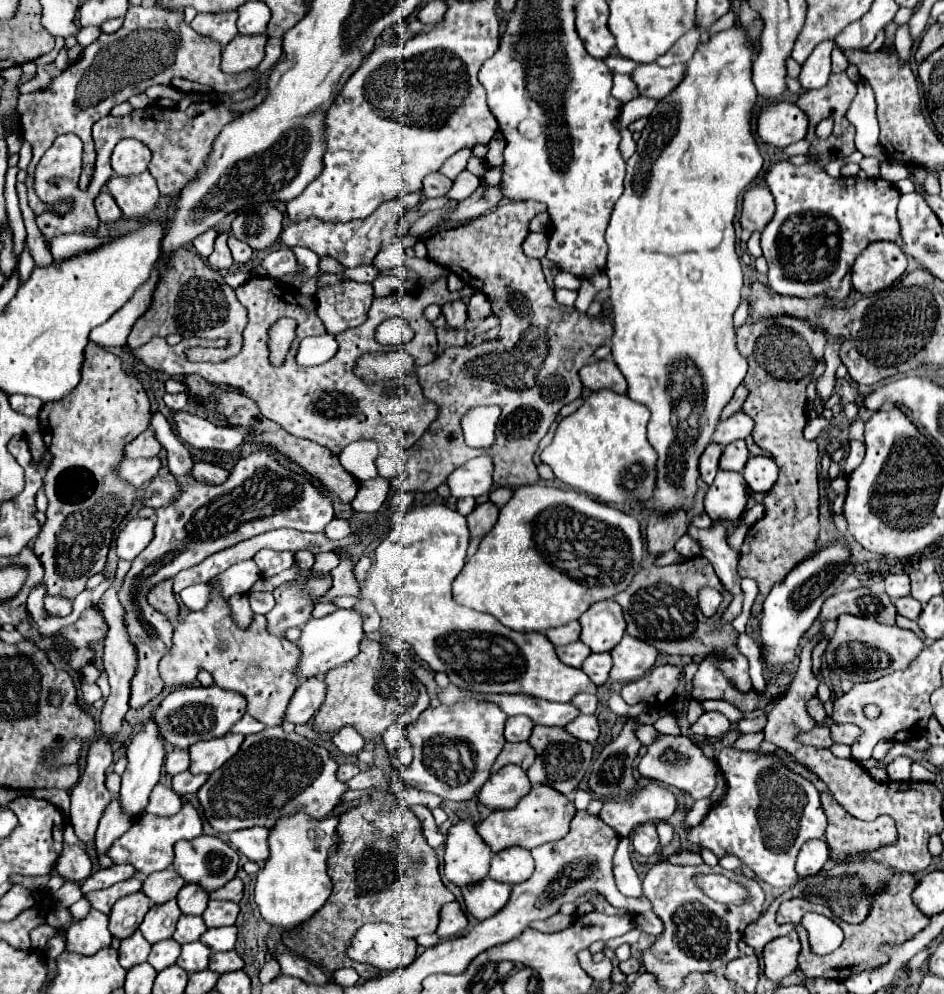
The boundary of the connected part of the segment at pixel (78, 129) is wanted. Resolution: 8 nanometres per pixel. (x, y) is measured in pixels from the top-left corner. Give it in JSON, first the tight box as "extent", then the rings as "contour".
{"extent":[18,6,256,214],"contour":[[[130,6],[124,24],[114,34],[102,34],[94,44],[82,50],[78,62],[70,64],[60,76],[52,78],[50,86],[20,94],[18,112],[22,138],[32,144],[32,162],[28,166],[28,202],[34,214],[44,214],[50,208],[38,208],[38,196],[34,192],[34,168],[40,156],[52,146],[54,138],[66,132],[74,132],[84,142],[82,154],[82,176],[80,190],[84,190],[92,180],[94,170],[94,142],[92,124],[112,110],[112,106],[126,102],[130,96],[144,92],[152,84],[166,84],[182,92],[198,94],[226,94],[238,92],[250,86],[256,72],[246,74],[224,74],[220,70],[220,48],[210,38],[200,38],[182,20],[182,12],[164,10],[158,6]]]}

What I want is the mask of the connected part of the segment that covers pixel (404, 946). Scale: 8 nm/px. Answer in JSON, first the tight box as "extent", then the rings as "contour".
{"extent":[348,924,416,972],"contour":[[[366,924],[352,938],[348,956],[382,972],[394,972],[414,962],[416,942],[400,934],[392,924]]]}

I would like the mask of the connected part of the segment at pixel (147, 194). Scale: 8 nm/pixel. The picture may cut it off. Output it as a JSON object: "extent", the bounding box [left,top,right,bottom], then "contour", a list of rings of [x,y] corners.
{"extent":[106,172,160,218],"contour":[[[150,172],[140,176],[114,176],[108,180],[106,188],[116,198],[116,204],[126,218],[148,214],[160,200],[156,180]]]}

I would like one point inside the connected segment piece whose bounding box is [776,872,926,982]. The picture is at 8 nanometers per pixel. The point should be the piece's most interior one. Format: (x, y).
(892, 917)

